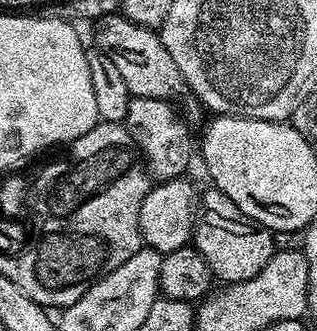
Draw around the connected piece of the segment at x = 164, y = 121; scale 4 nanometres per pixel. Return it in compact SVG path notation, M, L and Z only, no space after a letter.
M131 97L128 103L128 115L125 119L126 129L132 135L134 144L138 146L149 172L158 181L171 181L174 177L182 177L185 169L190 165L190 156L195 156L196 141L190 138L190 129L186 121L173 109L169 100L161 97Z

